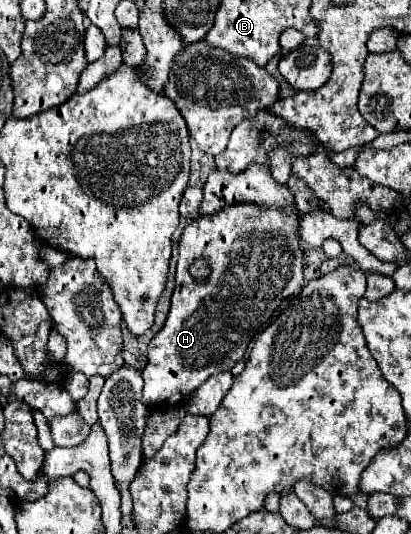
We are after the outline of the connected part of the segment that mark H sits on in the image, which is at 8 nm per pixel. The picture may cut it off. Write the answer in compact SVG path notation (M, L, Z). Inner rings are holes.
M234 204L232 208L202 216L184 228L178 242L176 288L172 294L170 312L162 330L148 344L148 364L142 372L144 406L180 406L186 396L190 396L190 392L204 384L212 374L232 370L234 364L244 358L246 348L254 338L254 330L266 326L280 302L302 288L304 248L298 240L298 232L294 232L294 224L298 224L298 212L274 212L254 204ZM196 260L206 260L210 264L210 276L202 282L192 278L188 272L190 264Z

